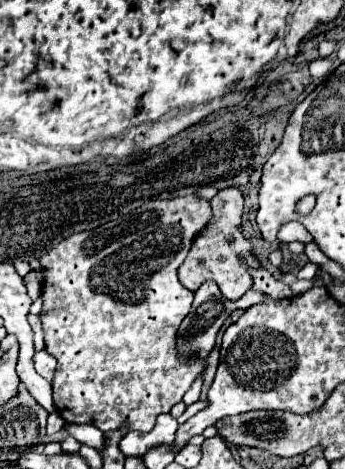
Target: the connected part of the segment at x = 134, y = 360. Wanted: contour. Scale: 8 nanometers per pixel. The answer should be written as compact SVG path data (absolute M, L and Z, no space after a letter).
M190 194L184 198L172 198L172 200L152 200L144 206L140 206L138 210L106 222L104 226L98 226L90 232L80 232L80 234L72 234L70 238L66 238L64 242L60 242L58 246L50 246L38 252L39 261L42 266L48 270L46 276L46 284L44 284L44 308L40 312L42 324L44 324L44 334L46 334L46 350L48 354L52 354L58 362L56 368L56 376L52 380L52 398L54 398L54 406L56 412L64 418L64 422L68 424L92 424L96 428L100 428L102 432L110 432L110 430L118 430L122 424L128 426L128 430L138 430L142 434L150 432L154 428L156 416L170 412L174 404L178 404L184 396L184 392L190 388L190 384L194 382L196 376L200 376L204 372L204 362L192 362L192 364L180 364L176 358L176 332L178 326L182 324L182 320L188 316L190 308L192 308L192 300L194 300L194 292L190 292L188 288L184 288L178 280L178 266L184 262L194 236L208 224L210 220L210 202Z

